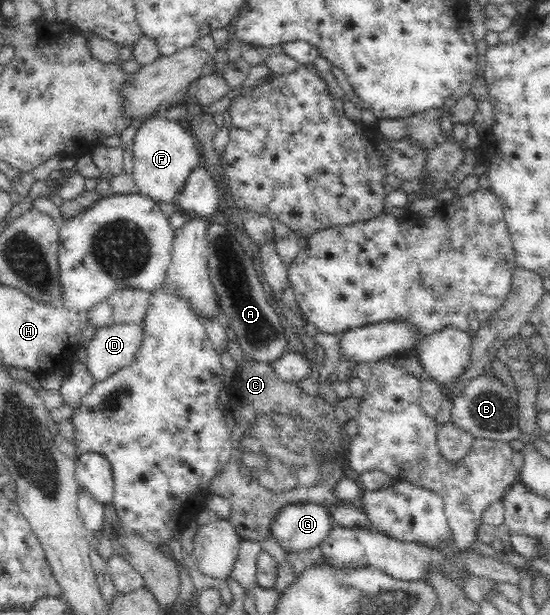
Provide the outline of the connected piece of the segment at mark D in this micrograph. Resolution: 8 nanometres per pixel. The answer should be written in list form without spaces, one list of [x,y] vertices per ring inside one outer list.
[[[141,320],[126,323],[111,323],[101,325],[87,344],[87,368],[90,368],[95,382],[103,380],[116,370],[129,366],[134,362],[135,356],[143,344],[145,336],[145,321]]]

